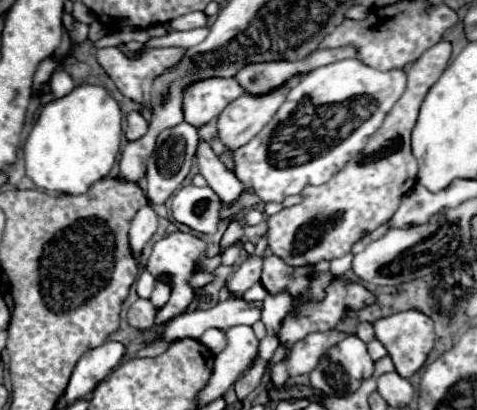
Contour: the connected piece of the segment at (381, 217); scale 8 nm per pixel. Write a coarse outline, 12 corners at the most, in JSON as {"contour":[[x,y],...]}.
{"contour":[[440,40],[346,164],[268,218],[288,266],[330,262],[416,184],[410,132],[450,60]]}

